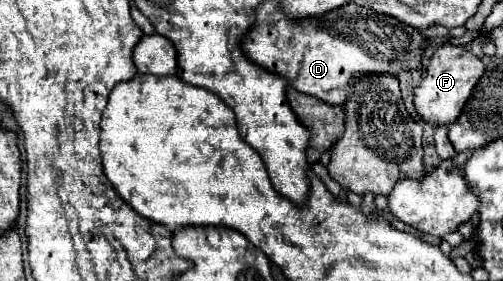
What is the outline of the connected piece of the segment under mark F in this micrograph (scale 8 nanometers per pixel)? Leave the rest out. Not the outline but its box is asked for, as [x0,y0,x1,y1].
[415,43,483,125]

